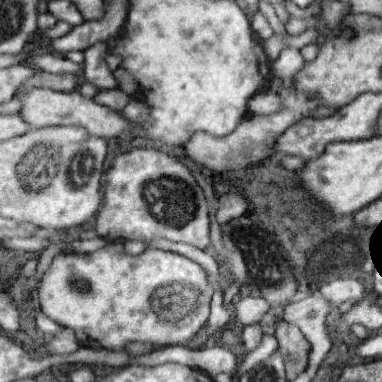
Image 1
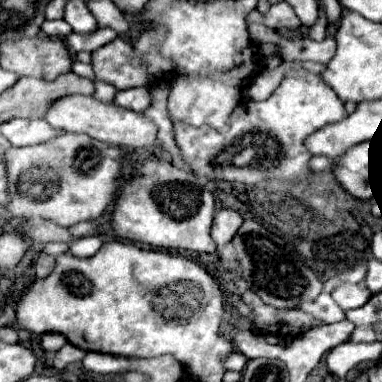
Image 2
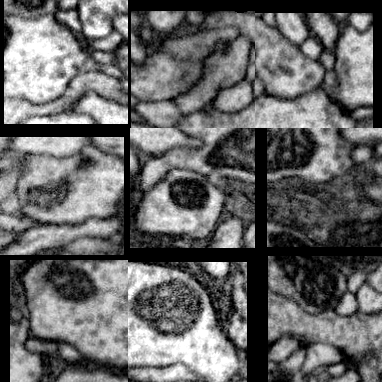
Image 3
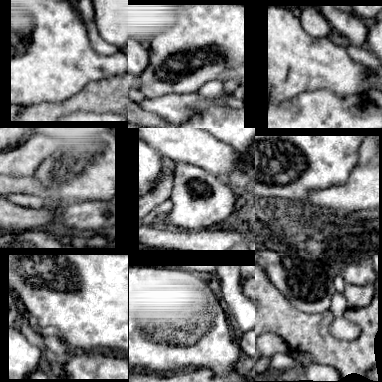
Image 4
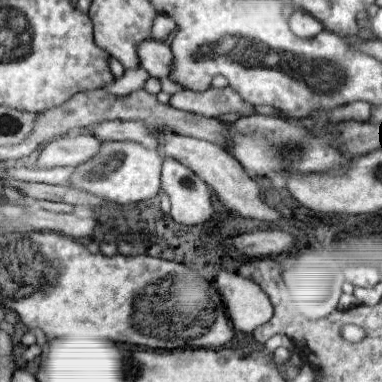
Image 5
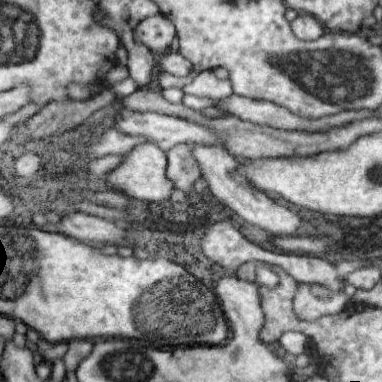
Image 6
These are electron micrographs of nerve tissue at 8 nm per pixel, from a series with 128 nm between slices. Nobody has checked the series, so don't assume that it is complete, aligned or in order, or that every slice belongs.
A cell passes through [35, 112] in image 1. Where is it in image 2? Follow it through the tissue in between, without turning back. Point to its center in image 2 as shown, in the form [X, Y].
[109, 124]

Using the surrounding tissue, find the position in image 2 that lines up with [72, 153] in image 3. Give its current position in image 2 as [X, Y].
[76, 144]

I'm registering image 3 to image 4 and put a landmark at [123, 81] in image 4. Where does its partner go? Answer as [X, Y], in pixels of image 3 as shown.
[117, 83]

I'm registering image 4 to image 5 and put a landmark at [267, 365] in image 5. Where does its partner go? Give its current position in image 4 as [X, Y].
[262, 364]

